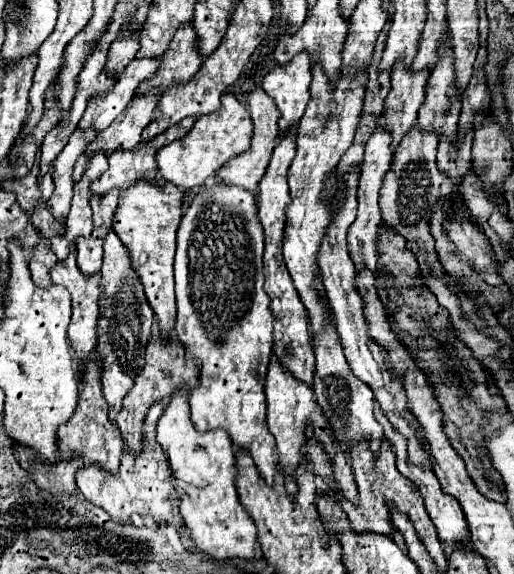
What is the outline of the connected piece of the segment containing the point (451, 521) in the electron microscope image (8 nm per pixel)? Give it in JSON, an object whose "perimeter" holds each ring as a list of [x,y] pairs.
{"perimeter":[[[375,402],[375,412],[377,412],[377,420],[379,420],[381,426],[383,426],[385,436],[391,440],[391,444],[393,444],[393,448],[395,448],[395,454],[397,454],[397,470],[399,470],[403,476],[407,476],[407,478],[417,486],[417,490],[421,492],[423,502],[425,502],[425,510],[427,510],[429,518],[433,520],[435,528],[437,528],[439,540],[443,540],[443,542],[445,542],[447,546],[451,546],[451,548],[455,548],[455,546],[471,546],[467,522],[465,522],[463,510],[461,510],[461,506],[457,504],[457,500],[441,490],[439,480],[437,480],[437,476],[433,474],[431,468],[421,468],[421,466],[415,466],[415,464],[411,464],[411,462],[407,460],[407,440],[405,440],[405,436],[401,436],[401,434],[389,424],[389,420],[385,418],[385,414],[381,412],[381,406],[379,406],[377,402]]]}

